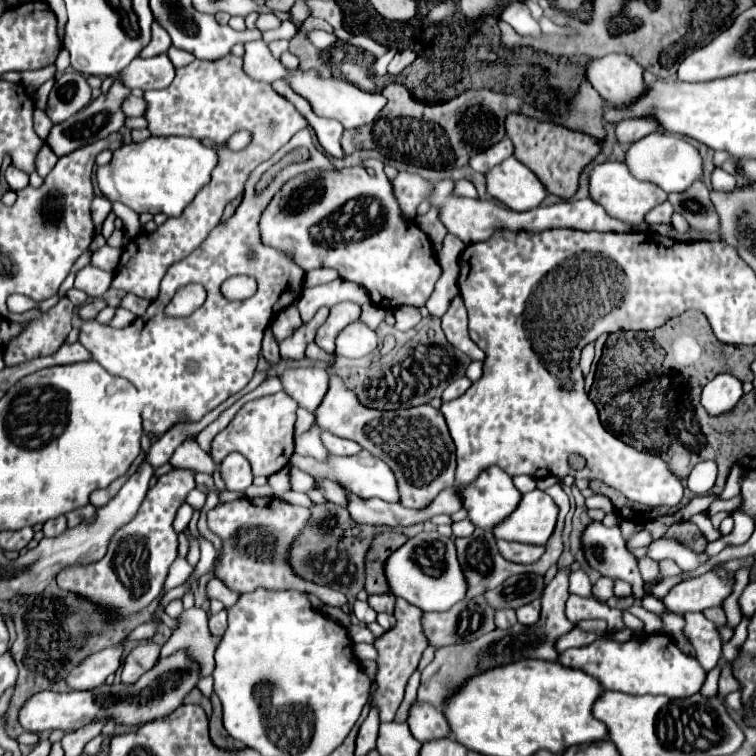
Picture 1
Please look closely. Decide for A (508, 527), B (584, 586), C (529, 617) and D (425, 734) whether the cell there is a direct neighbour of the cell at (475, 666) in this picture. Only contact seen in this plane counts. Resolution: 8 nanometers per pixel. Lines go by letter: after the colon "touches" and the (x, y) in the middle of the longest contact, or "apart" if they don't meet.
A: apart
B: touches (568, 583)
C: touches (538, 617)
D: touches (429, 704)

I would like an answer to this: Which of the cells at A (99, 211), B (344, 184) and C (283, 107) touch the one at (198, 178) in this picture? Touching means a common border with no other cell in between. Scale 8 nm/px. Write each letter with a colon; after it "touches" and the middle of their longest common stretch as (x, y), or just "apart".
A: touches (107, 198)
B: apart
C: touches (201, 188)

